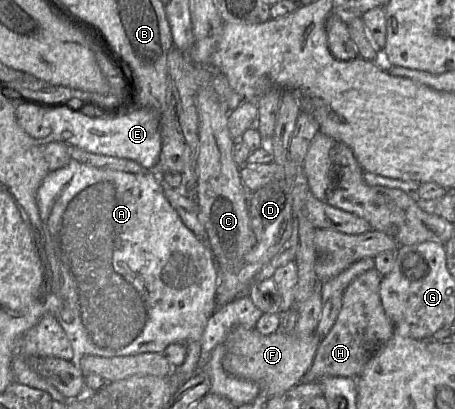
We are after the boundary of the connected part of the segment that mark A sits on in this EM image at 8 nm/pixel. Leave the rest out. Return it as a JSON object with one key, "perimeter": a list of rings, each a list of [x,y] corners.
{"perimeter":[[[71,159],[70,162],[57,170],[49,171],[42,181],[36,201],[43,225],[46,226],[54,245],[56,258],[60,266],[62,286],[60,299],[61,310],[52,315],[60,323],[72,346],[74,354],[95,355],[100,357],[128,356],[147,352],[161,353],[168,345],[183,343],[187,347],[184,363],[173,369],[183,383],[197,372],[197,363],[201,352],[201,339],[209,318],[215,312],[215,294],[218,285],[218,267],[208,246],[188,229],[178,213],[170,205],[161,185],[161,175],[153,170],[145,173],[126,173],[87,166]]]}

